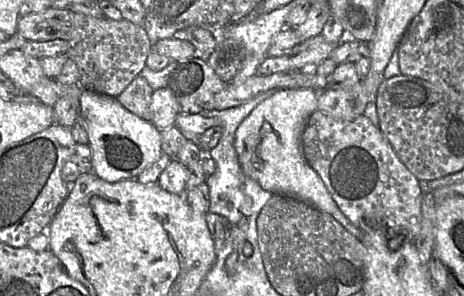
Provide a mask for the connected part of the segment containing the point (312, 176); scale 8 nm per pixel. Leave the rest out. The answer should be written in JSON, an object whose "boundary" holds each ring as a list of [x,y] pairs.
{"boundary":[[[314,89],[276,90],[239,125],[234,147],[243,172],[262,189],[310,204],[332,216],[349,233],[361,240],[363,232],[342,214],[323,181],[302,153],[301,134],[306,121],[317,110],[317,94]]]}

